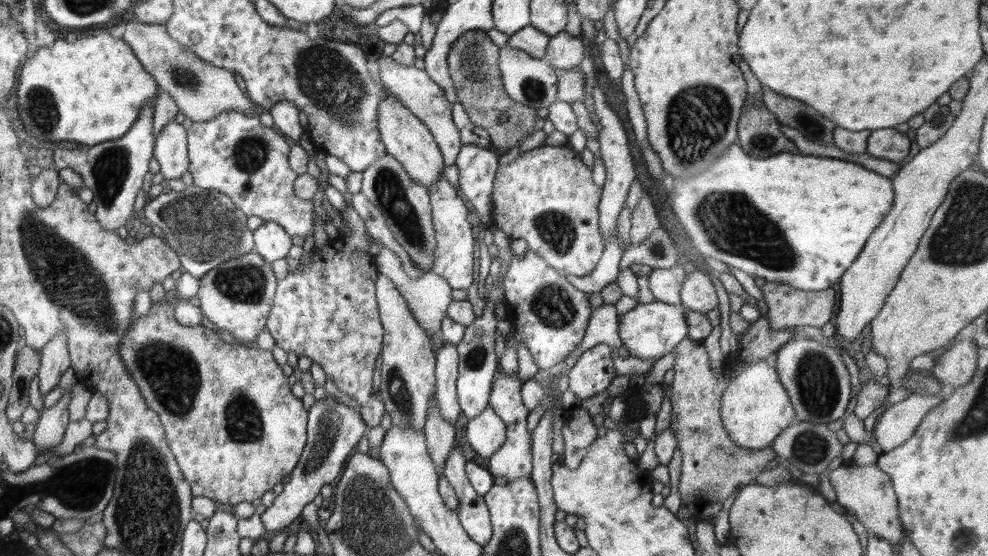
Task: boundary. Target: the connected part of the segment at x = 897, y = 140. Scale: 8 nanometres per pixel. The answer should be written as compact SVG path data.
M894 128L874 130L868 138L867 153L880 160L901 164L910 154L910 140L903 132Z

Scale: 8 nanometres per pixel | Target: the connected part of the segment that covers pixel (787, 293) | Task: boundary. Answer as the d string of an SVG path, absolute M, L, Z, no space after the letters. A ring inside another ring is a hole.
M766 282L761 288L763 299L768 306L768 320L772 330L784 330L795 326L816 326L821 328L834 314L835 292L832 287L821 291L798 290L793 286Z

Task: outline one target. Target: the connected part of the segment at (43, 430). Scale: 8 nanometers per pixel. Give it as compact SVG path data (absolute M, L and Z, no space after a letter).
M65 389L64 397L58 403L50 408L44 407L40 412L33 440L38 455L56 449L62 443L70 421L68 411L70 402L72 402L72 389Z

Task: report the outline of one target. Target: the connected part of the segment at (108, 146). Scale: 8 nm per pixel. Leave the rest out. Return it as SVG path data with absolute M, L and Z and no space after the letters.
M146 101L130 130L120 138L100 142L88 148L56 149L48 159L49 165L56 171L70 168L80 174L85 185L93 192L93 200L97 206L97 221L106 230L115 231L121 226L130 226L134 200L144 186L144 176L149 172L148 164L153 157L153 116L154 101Z

